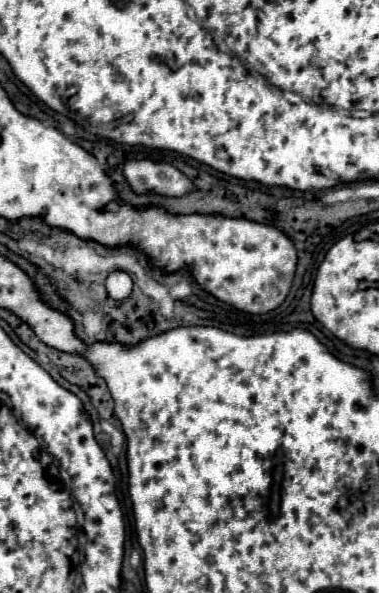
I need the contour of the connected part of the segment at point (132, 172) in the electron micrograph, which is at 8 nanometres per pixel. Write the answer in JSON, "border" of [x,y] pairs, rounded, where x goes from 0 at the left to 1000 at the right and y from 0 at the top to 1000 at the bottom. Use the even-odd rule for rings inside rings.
{"border":[[[391,268],[332,272],[327,298],[354,325],[417,325],[438,332],[485,332],[512,322],[512,309],[443,275],[406,275]]]}

